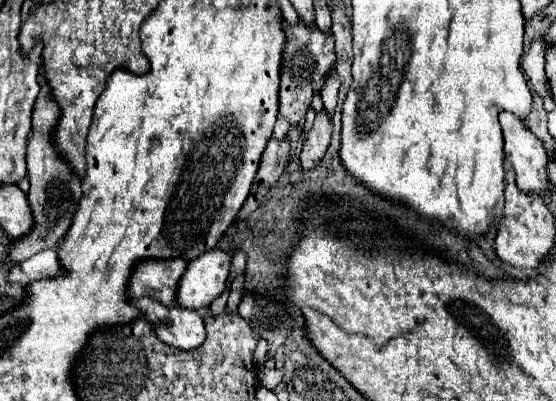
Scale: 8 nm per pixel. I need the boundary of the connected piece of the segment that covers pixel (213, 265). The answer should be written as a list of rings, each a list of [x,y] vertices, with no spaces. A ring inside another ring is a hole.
[[[214,249],[192,259],[178,281],[176,303],[184,309],[208,307],[224,289],[230,273],[230,253]]]

